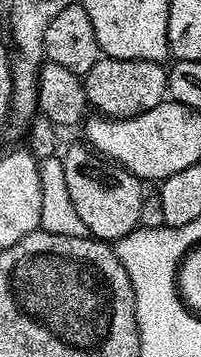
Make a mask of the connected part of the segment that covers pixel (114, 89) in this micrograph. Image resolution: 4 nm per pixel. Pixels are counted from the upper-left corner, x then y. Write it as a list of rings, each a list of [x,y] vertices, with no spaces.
[[[100,57],[93,68],[85,76],[87,88],[87,100],[92,107],[95,106],[100,115],[108,118],[136,118],[141,116],[141,112],[149,112],[149,108],[157,108],[168,97],[167,90],[168,71],[160,63],[150,62],[149,60],[121,60],[120,58]]]

